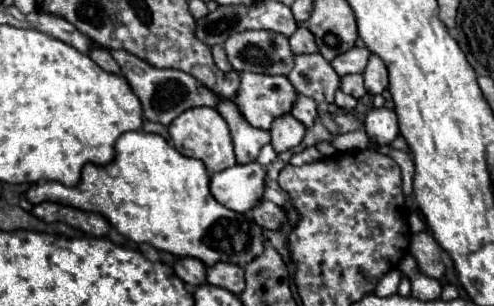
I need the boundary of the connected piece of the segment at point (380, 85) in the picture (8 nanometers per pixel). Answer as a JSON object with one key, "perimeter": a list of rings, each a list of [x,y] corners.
{"perimeter":[[[376,55],[370,57],[368,67],[364,71],[364,85],[366,85],[366,91],[372,95],[378,95],[388,89],[388,69],[384,61],[378,59]]]}

